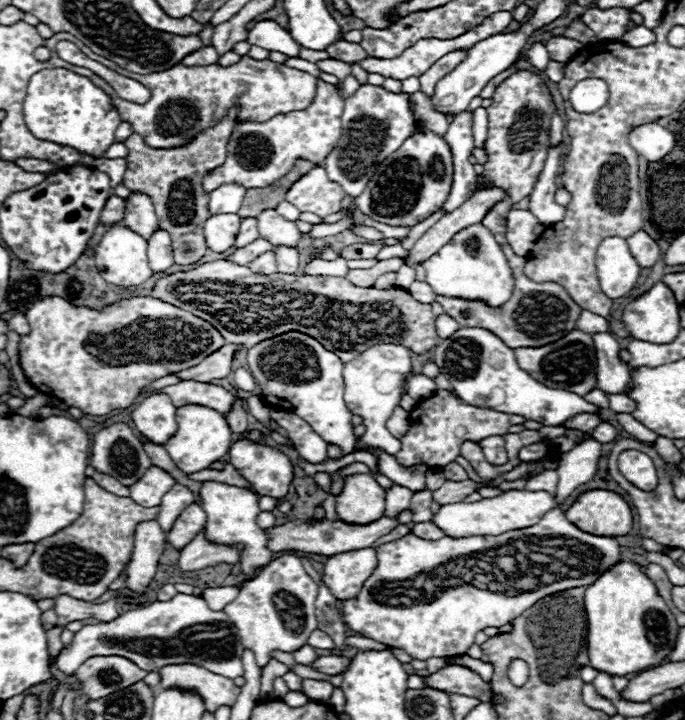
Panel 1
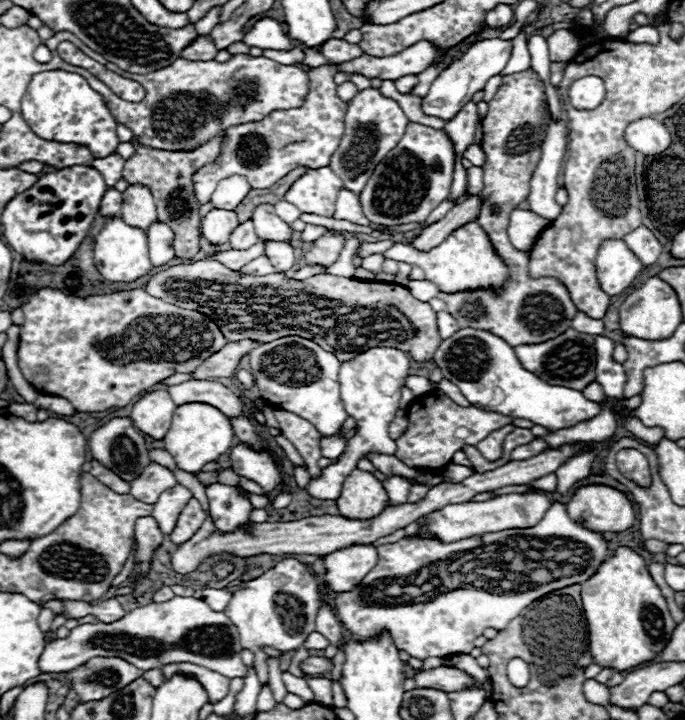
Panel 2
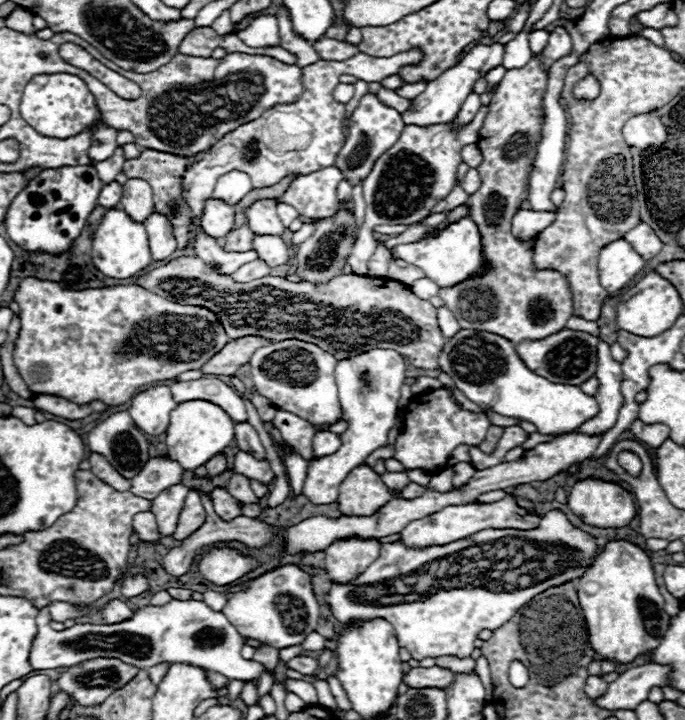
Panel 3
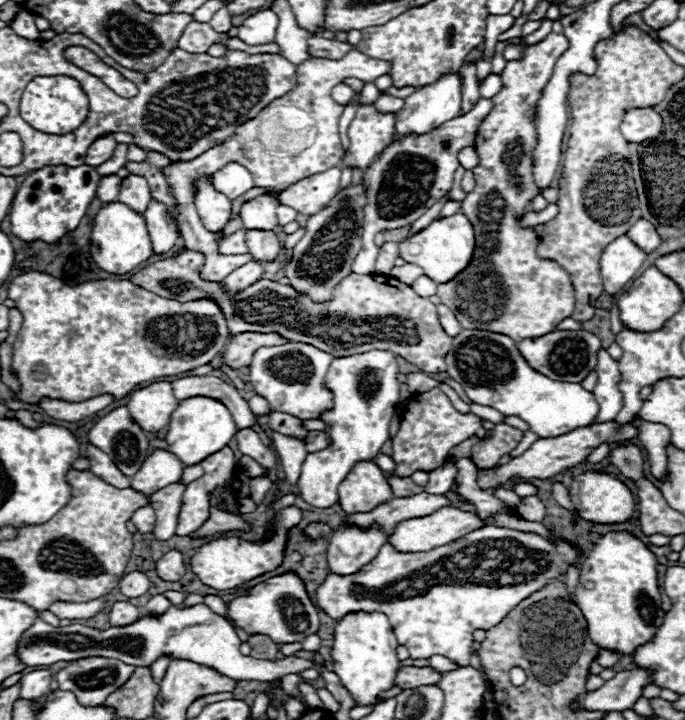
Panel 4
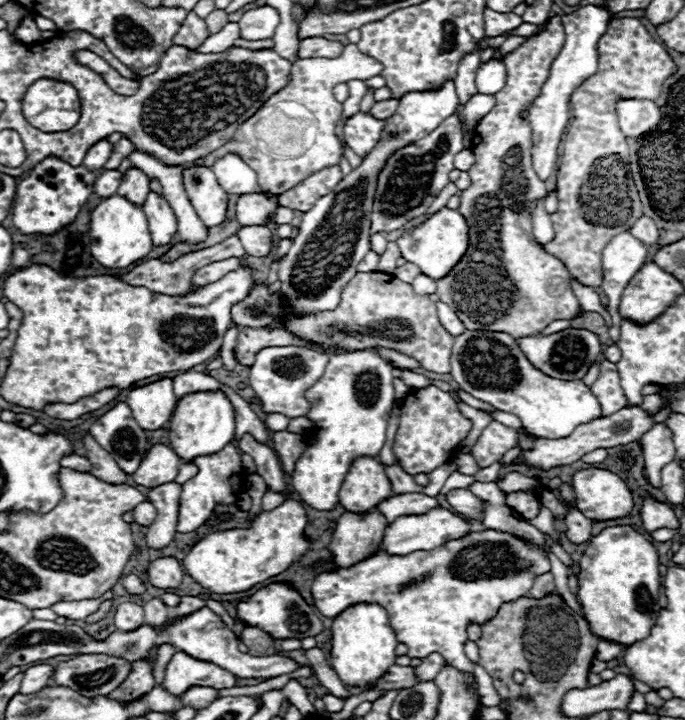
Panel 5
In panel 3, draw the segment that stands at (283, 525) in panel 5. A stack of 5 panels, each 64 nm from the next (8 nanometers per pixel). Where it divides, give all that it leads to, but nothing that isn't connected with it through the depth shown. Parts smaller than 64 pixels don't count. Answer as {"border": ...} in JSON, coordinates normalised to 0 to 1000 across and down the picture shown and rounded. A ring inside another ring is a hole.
{"border":[[[333,758],[309,761],[304,769],[298,769],[298,775],[289,783],[298,803],[318,814],[347,806],[353,797],[365,794],[371,786],[377,786],[371,775],[353,772],[353,767],[336,764]]]}

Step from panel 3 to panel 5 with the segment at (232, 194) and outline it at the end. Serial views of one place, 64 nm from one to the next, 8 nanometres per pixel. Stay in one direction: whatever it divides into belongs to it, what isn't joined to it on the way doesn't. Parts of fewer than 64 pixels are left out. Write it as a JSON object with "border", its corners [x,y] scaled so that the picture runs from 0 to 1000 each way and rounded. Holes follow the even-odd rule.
{"border":[[[345,214],[327,217],[327,222],[318,222],[312,228],[312,242],[318,256],[327,261],[333,269],[365,269],[365,267],[380,267],[380,258],[374,256],[374,239],[362,233]]]}

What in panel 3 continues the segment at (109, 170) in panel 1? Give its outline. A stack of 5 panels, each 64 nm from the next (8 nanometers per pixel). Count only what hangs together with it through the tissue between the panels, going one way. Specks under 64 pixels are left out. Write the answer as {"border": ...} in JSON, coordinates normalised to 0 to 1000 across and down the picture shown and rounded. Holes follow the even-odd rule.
{"border":[[[172,206],[161,219],[149,222],[149,225],[143,225],[143,228],[134,228],[134,231],[143,236],[143,244],[146,244],[155,256],[161,256],[161,253],[169,250],[169,244],[178,239],[181,225],[184,225],[181,211]]]}

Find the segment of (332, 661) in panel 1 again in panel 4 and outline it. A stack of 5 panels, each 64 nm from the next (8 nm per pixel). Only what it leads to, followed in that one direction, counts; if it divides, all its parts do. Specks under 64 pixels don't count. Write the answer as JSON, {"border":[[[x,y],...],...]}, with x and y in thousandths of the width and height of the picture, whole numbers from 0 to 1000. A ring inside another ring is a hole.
{"border":[[[283,839],[274,844],[248,842],[234,856],[204,856],[196,867],[187,869],[164,869],[158,875],[143,875],[120,867],[105,869],[88,869],[79,872],[67,867],[64,861],[53,858],[47,872],[35,881],[35,894],[29,894],[29,917],[38,925],[47,928],[67,928],[82,919],[108,919],[117,914],[131,911],[152,911],[152,914],[169,914],[193,925],[219,925],[234,911],[245,914],[263,914],[277,917],[304,928],[312,928],[315,933],[324,933],[327,939],[350,947],[350,944],[382,944],[394,947],[400,942],[409,942],[415,936],[438,936],[458,925],[455,917],[420,911],[403,919],[394,917],[374,917],[368,911],[350,908],[353,889],[345,881],[345,872],[327,858],[312,853],[301,839]]]}

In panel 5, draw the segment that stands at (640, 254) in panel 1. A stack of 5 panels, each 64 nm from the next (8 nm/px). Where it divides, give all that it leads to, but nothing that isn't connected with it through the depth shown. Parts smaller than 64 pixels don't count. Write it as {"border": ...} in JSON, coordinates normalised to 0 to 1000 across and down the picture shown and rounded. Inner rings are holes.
{"border":[[[937,300],[934,306],[928,306],[928,311],[920,317],[920,325],[928,328],[946,344],[961,336],[961,317],[958,317],[958,311],[946,300]]]}

